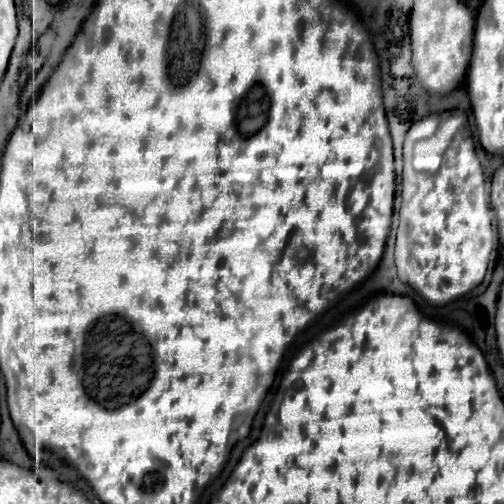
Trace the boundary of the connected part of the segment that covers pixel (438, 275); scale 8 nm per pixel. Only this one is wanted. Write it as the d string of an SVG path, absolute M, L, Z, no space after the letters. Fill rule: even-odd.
M460 131L450 139L450 147L442 157L442 165L436 173L414 173L406 161L402 174L404 201L400 207L400 225L396 235L394 263L396 273L402 283L410 285L418 291L430 305L446 305L456 301L470 291L474 291L486 275L490 251L494 243L494 227L492 227L492 211L488 205L488 195L484 187L482 165L474 151L474 141L468 131Z

